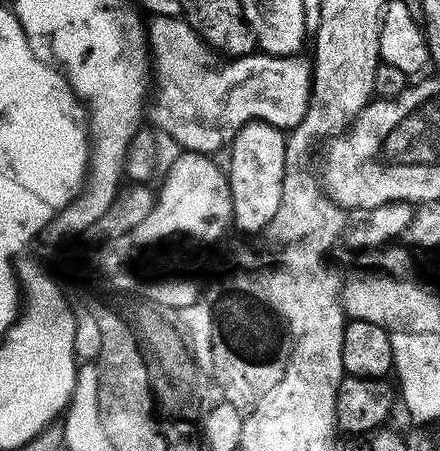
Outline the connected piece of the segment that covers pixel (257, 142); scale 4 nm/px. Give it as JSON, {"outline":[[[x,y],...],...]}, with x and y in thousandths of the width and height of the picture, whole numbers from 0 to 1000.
{"outline":[[[586,268],[561,273],[534,297],[520,319],[525,335],[525,379],[520,370],[520,404],[525,408],[525,483],[532,501],[543,503],[561,521],[589,521],[614,506],[630,481],[630,463],[639,463],[639,419],[648,401],[648,322],[652,299],[616,273]]]}

